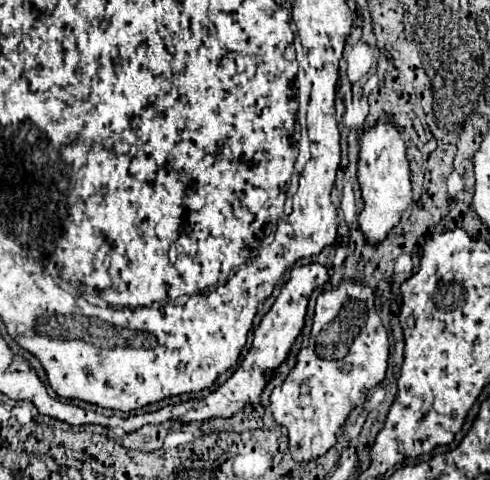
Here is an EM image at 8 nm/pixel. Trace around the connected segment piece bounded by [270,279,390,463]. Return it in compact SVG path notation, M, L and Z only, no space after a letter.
M342 279L336 289L318 295L310 337L300 349L294 369L270 395L270 409L276 423L288 429L290 453L296 461L316 459L336 443L336 433L350 411L384 379L388 349L388 333L368 285Z

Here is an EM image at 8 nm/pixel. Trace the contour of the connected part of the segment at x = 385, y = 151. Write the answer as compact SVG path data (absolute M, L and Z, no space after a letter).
M376 121L360 133L360 161L358 161L358 181L364 199L364 211L358 215L360 231L370 243L380 243L388 231L398 225L402 213L412 203L410 189L410 169L406 159L406 145L390 121Z

